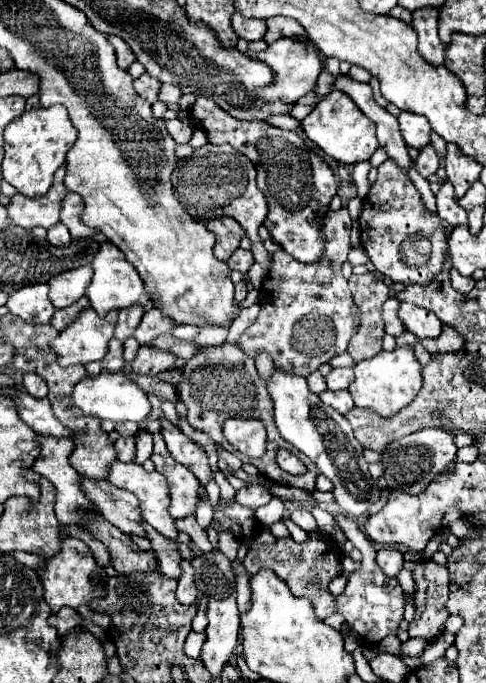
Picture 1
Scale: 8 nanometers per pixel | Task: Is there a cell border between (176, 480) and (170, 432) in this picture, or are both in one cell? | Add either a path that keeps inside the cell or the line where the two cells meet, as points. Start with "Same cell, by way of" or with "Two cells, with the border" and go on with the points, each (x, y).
Two cells, with the border (160, 433), (163, 435), (171, 456), (183, 466), (189, 468), (199, 479), (202, 486)

